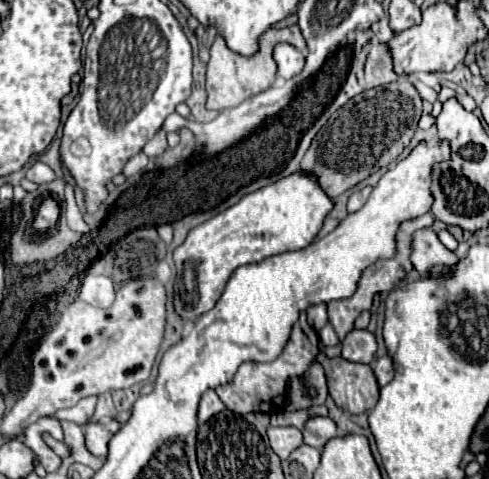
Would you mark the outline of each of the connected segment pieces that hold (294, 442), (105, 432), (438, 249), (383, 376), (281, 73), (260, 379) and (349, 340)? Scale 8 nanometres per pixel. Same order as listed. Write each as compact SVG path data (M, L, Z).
M269 427L267 435L271 449L279 455L279 459L287 459L291 451L303 445L303 435L297 427Z
M111 419L107 423L89 423L87 425L87 449L97 455L97 457L105 457L107 455L107 443L109 439L119 431L121 423L117 419Z
M425 227L413 233L411 263L415 263L415 269L419 273L425 273L429 267L435 265L453 267L453 263L457 263L457 257L447 247L443 247L443 243L431 227Z
M385 355L385 357L379 357L373 365L373 373L377 377L377 383L381 387L385 387L391 379L393 379L393 361Z
M279 43L273 49L273 59L277 63L277 75L274 85L299 75L305 67L305 53L289 43Z
M301 313L299 321L291 329L291 335L289 335L285 349L281 351L281 355L277 359L267 361L267 363L255 363L255 361L241 363L235 377L229 383L217 387L217 395L221 397L221 401L225 403L227 409L237 411L241 415L245 415L249 411L265 411L265 413L281 411L285 405L285 383L287 383L287 379L293 375L303 375L319 351L321 351L319 335L313 327L309 327L305 313Z
M353 329L345 339L343 339L343 353L341 357L353 363L371 363L377 351L377 341L375 335L369 331L357 331Z

